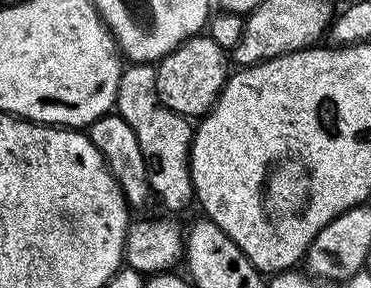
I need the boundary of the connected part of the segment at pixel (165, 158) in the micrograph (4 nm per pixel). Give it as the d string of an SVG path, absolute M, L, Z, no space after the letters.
M144 62L127 65L120 76L116 113L136 132L140 152L144 152L146 175L155 199L162 201L166 210L182 210L194 198L194 185L190 175L190 145L195 127L191 119L172 112L156 92L156 69Z

